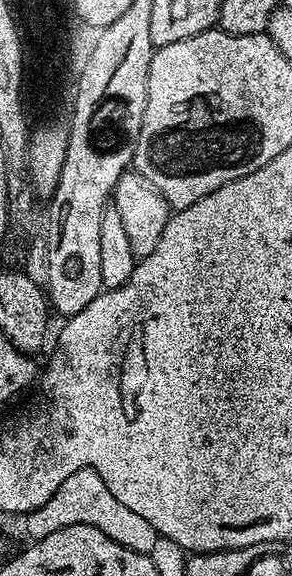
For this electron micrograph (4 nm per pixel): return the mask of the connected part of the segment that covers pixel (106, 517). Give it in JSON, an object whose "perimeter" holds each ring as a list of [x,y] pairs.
{"perimeter":[[[89,467],[78,469],[78,473],[70,473],[70,477],[58,485],[54,497],[50,497],[46,505],[29,511],[23,516],[22,523],[25,533],[29,535],[27,538],[32,541],[58,533],[58,529],[66,529],[66,525],[94,525],[94,529],[106,533],[110,541],[118,541],[118,545],[126,545],[126,549],[134,549],[134,553],[143,555],[150,555],[157,538],[154,525],[149,525],[141,515],[122,505],[122,501],[106,489],[106,481],[102,481],[102,477],[98,477],[98,473]]]}

